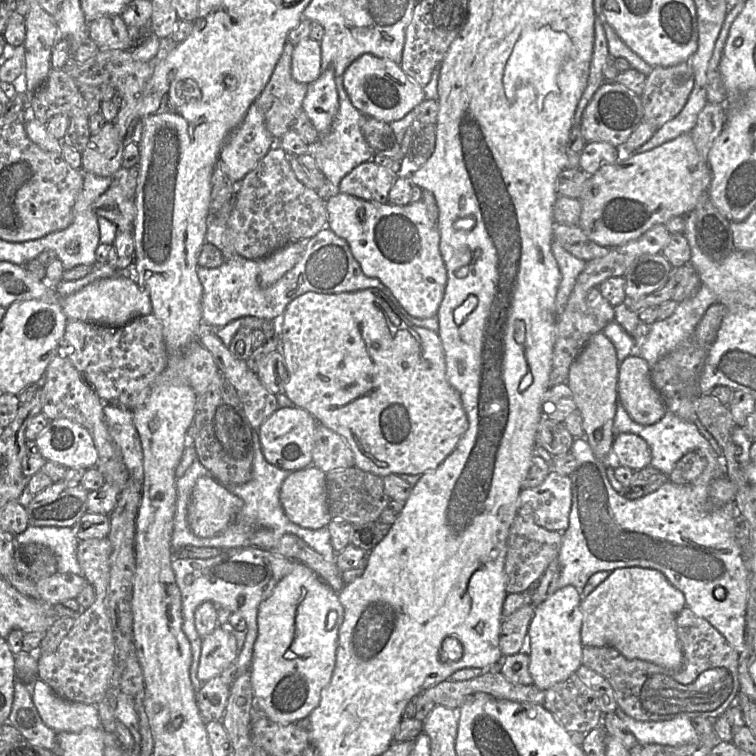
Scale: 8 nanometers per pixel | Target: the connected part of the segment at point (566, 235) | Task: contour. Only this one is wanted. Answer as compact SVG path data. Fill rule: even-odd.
M556 222L553 232L554 237L558 238L564 249L585 262L605 256L610 249L590 240L578 225Z

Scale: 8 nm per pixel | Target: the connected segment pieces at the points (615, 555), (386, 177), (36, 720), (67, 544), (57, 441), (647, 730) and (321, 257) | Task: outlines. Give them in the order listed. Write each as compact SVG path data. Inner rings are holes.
M584 437L575 438L570 451L575 457L576 467L569 475L572 506L569 526L562 533L557 557L560 566L558 589L571 585L581 591L590 577L599 571L633 566L658 570L674 587L683 592L686 607L707 620L740 654L745 647L748 574L742 548L737 544L733 533L736 509L724 506L708 515L701 515L704 502L699 477L690 485L677 485L668 481L648 495L628 500L612 488L606 475L605 463L595 457Z
M368 160L350 169L334 191L346 193L372 203L389 203L389 191L396 175Z
M15 680L14 700L8 723L31 743L58 752L57 733L42 720L32 697L30 685Z
M28 526L20 534L14 536L17 548L29 543L42 544L49 547L57 560L57 569L61 573L83 575L77 558L77 548L80 540L74 527L40 527Z
M60 418L49 422L36 443L47 460L67 468L96 467L99 454L90 432L81 424Z
M617 707L616 714L634 734L639 744L677 746L698 743L700 735L692 719L679 717L665 721L639 721Z
M220 210L212 216L208 215L208 227L207 227L206 238L205 238L206 242L213 244L214 246L216 246L222 252L223 257L224 257L223 264L220 265L217 268L205 268L205 267L202 267L202 266L198 266L198 268L197 268L197 275L199 277L199 280L201 282L202 288L203 288L202 319L203 319L203 322L206 325L210 326L211 328L219 329L219 328L227 325L228 323L236 320L236 319L247 317L247 316L253 316L253 317L257 317L257 318L260 318L260 319L263 319L263 320L280 320L280 318L283 315L287 305L292 300L294 300L295 298L297 298L300 295L302 295L306 292L309 292L309 291L313 291L313 292L316 292L316 293L322 293L322 294L337 294L337 293L342 293L342 292L354 292L354 291L363 290L363 289L367 289L367 288L377 288L377 289L381 290L390 299L390 301L395 305L395 307L397 308L397 304L391 296L391 294L393 294L393 293L389 290L389 288L384 286L383 283L379 279L366 276L363 273L362 269L361 269L360 264L358 263L358 261L353 256L347 241L342 239L341 237L337 236L327 226L322 228L315 236L313 236L310 239L305 241L304 252L303 252L302 256L300 257L299 261L294 265L294 267L291 270L289 270L282 278L280 278L277 282L275 282L270 287L265 288L265 289L261 288L259 286L259 283L258 283L258 273L259 273L260 260L250 260L250 259L247 259L247 258L244 258L244 257L240 256L233 249L233 247L230 245L230 243L228 242L227 221L229 219L229 216L230 215L227 214L227 212L224 212L224 210Z

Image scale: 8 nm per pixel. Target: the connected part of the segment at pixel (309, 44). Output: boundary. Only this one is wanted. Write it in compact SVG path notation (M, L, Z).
M306 38L294 46L291 60L291 75L300 82L310 84L322 72L320 42Z

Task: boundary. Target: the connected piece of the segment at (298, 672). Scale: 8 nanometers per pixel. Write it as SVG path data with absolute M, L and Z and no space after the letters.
M297 562L258 609L258 634L251 663L256 706L272 721L287 725L308 717L331 680L338 632L344 620L338 593L311 568Z

